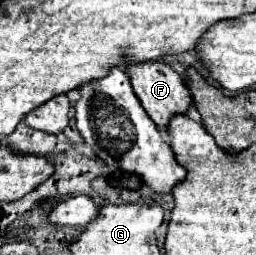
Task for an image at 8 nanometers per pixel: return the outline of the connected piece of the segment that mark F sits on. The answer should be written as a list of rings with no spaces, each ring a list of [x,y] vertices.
[[[146,61],[146,63],[128,63],[126,65],[126,75],[130,77],[132,89],[136,93],[136,97],[140,99],[142,107],[146,109],[146,113],[150,115],[150,119],[160,127],[166,129],[170,115],[176,113],[186,113],[188,105],[192,103],[190,91],[186,87],[186,83],[182,81],[182,77],[164,61]]]

